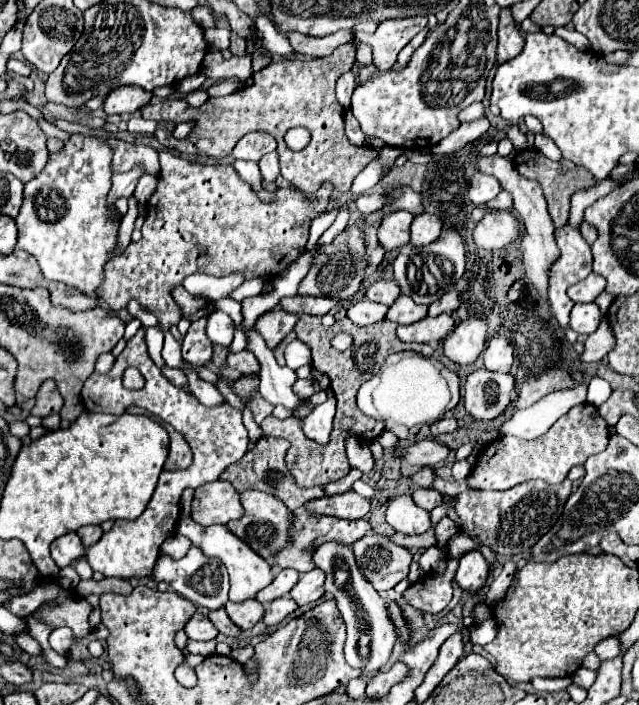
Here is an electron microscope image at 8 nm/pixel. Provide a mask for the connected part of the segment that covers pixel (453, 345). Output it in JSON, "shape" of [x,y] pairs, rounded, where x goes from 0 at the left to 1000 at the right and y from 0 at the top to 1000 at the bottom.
{"shape":[[[728,452],[696,478],[696,504],[715,518],[737,518],[759,495],[762,461],[753,452]]]}

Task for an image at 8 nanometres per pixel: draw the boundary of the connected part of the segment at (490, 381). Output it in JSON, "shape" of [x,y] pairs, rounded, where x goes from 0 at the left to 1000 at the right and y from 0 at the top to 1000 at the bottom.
{"shape":[[[746,523],[728,540],[728,580],[753,597],[768,597],[781,591],[800,572],[797,560],[803,549],[806,538],[797,529]]]}

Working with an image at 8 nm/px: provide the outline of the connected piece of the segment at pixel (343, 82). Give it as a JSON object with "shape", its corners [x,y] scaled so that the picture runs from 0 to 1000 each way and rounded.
{"shape":[[[549,101],[537,104],[527,115],[527,143],[546,155],[546,146],[549,146],[549,135],[552,135],[552,126],[556,126],[556,106]]]}

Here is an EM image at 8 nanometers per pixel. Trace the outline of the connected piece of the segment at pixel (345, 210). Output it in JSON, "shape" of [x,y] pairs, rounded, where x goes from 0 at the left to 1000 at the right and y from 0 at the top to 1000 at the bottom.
{"shape":[[[540,288],[540,291],[531,294],[531,302],[527,302],[524,316],[521,316],[521,319],[505,330],[505,336],[499,339],[499,348],[505,348],[505,345],[518,345],[521,336],[524,336],[531,328],[537,328],[537,325],[543,322],[543,313],[546,313],[546,291]]]}

